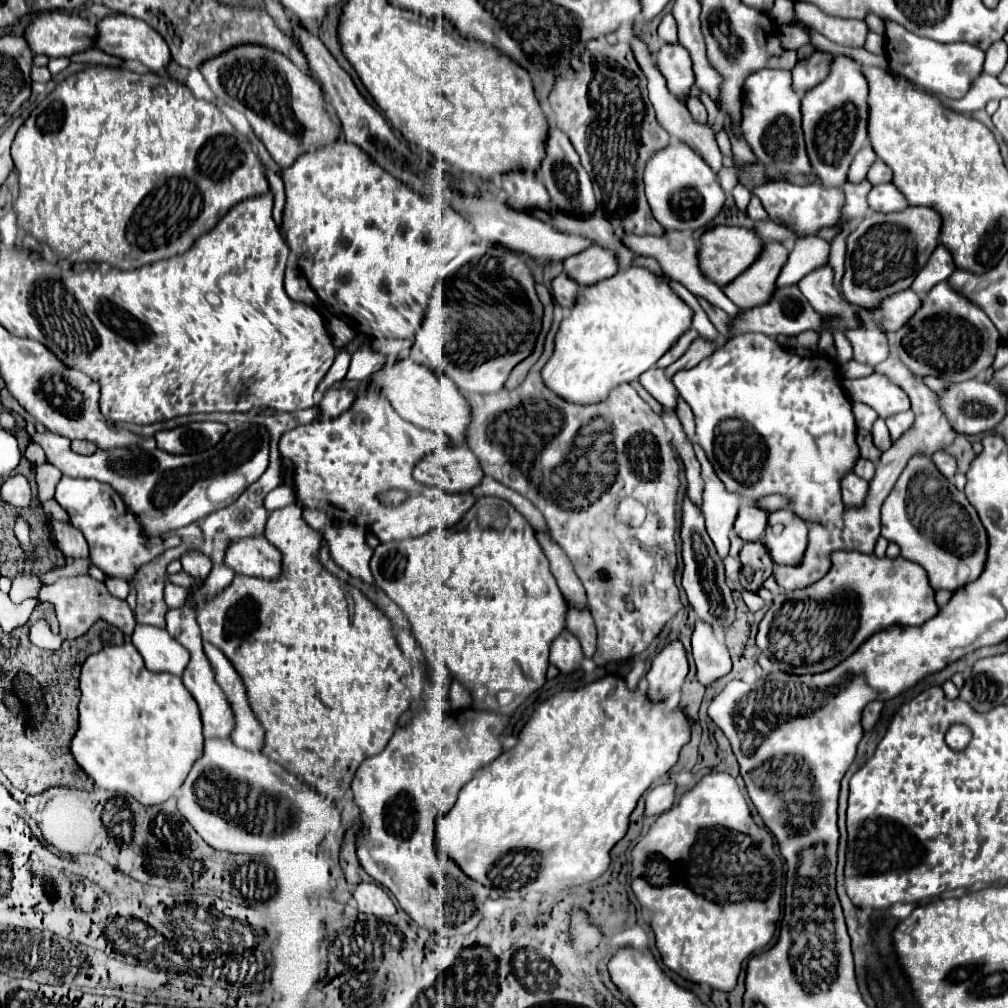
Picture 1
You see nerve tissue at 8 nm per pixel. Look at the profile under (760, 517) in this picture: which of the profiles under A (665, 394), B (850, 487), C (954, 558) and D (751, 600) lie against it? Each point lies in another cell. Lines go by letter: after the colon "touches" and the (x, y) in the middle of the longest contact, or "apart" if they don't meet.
A: apart
B: apart
C: apart
D: apart

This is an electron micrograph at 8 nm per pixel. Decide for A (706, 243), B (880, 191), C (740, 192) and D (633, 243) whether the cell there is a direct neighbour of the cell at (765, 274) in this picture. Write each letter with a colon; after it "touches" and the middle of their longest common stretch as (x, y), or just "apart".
A: touches (748, 269)
B: apart
C: apart
D: touches (731, 300)

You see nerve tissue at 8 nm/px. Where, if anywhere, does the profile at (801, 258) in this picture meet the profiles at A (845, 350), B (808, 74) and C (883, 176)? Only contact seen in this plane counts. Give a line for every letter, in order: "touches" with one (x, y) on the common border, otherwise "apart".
A: touches (811, 273)
B: apart
C: apart

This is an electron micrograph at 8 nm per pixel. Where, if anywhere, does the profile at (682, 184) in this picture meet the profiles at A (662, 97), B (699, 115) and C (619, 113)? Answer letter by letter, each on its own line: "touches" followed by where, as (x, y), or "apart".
A: touches (696, 154)
B: apart
C: touches (645, 192)

